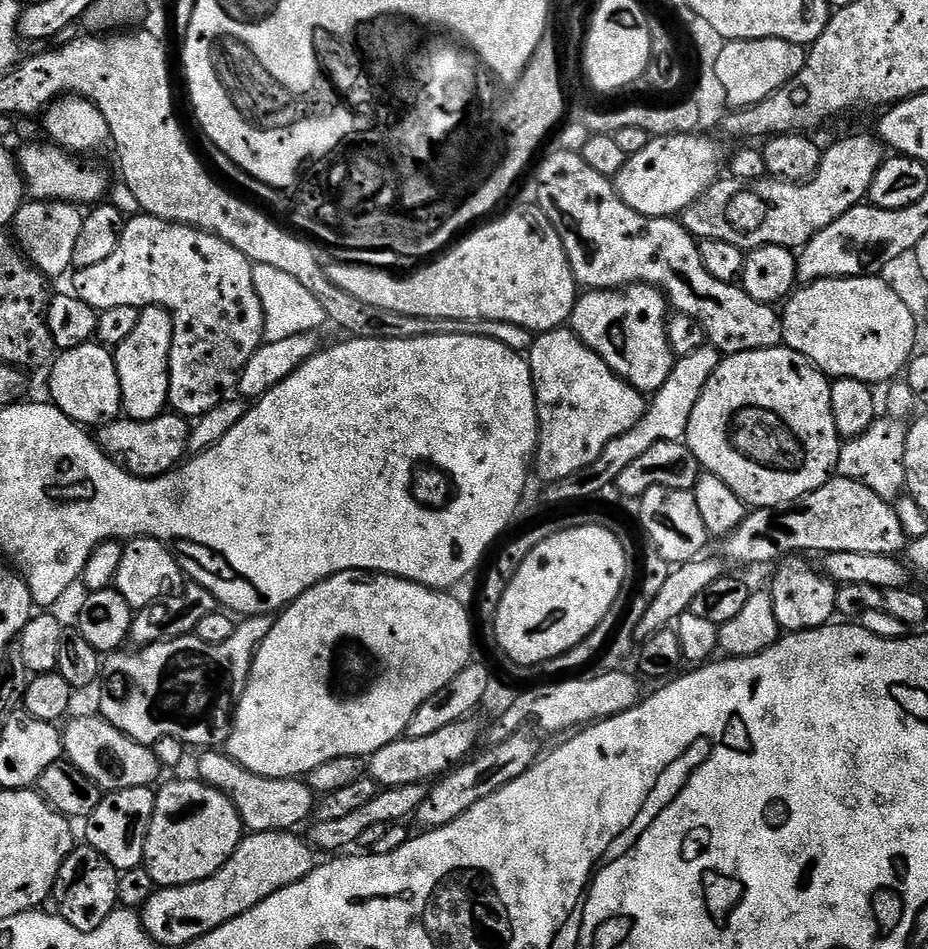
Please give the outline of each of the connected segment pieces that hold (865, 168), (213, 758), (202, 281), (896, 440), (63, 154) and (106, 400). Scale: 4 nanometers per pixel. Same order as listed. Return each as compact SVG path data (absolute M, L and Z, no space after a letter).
M875 135L844 136L841 140L834 141L829 148L823 149L820 169L811 180L803 182L783 181L779 178L749 180L741 187L744 189L734 193L733 196L728 188L720 188L717 192L708 190L682 213L682 223L688 232L700 240L730 242L745 250L761 248L763 244L799 250L811 240L814 234L830 226L830 222L842 218L842 214L849 212L867 197L868 188L874 182L874 174L884 165L885 159L886 148Z
M204 750L199 753L200 761L196 768L199 779L211 788L217 788L226 798L230 798L232 805L238 810L240 820L249 833L253 832L287 832L299 829L299 824L303 820L311 821L316 810L316 793L310 790L310 786L303 779L287 776L286 778L270 778L269 776L259 776L250 770L246 770L237 760L220 750Z
M136 214L136 217L129 219L125 223L124 229L120 232L120 241L114 250L114 254L110 254L110 258L106 258L102 262L98 262L98 266L90 266L89 268L79 269L75 273L76 277L72 280L71 291L77 300L86 302L86 306L96 309L97 313L104 313L113 310L116 306L132 306L138 309L142 308L164 308L174 322L174 338L172 339L172 353L170 354L170 390L168 391L168 408L177 416L185 418L195 418L206 414L206 410L214 410L214 406L218 406L229 395L228 392L237 387L240 382L240 375L246 366L246 362L250 362L250 358L254 354L254 350L258 350L260 345L265 343L264 339L264 311L262 310L262 302L258 302L258 290L254 290L254 278L252 277L251 260L246 258L246 254L242 254L242 250L234 250L234 246L230 246L230 242L226 242L222 238L218 238L212 232L204 232L201 228L190 228L186 224L171 224L169 220L160 220L156 216L147 214Z
M877 418L861 436L843 441L836 463L839 475L862 482L883 500L895 501L905 491L904 451L908 441L908 428L903 419Z
M51 143L28 144L18 152L20 174L24 179L27 195L32 200L64 200L77 206L95 206L105 199L108 192L108 176L92 164L83 164L83 159L73 153L53 146Z
M100 342L63 349L50 365L48 392L51 403L62 410L76 424L99 426L121 415L122 390L118 382L115 355Z

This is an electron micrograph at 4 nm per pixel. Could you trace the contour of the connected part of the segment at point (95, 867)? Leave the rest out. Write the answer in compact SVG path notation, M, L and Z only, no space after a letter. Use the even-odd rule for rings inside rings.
M87 846L73 847L70 855L62 862L56 875L56 885L52 887L52 896L56 900L55 911L78 930L98 930L98 926L102 926L102 922L106 922L108 915L118 907L119 877L116 867L105 856L98 854L98 850Z

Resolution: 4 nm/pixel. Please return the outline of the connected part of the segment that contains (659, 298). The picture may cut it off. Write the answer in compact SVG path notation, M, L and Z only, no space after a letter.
M629 284L623 290L588 290L577 295L571 331L610 366L610 370L640 392L657 392L670 378L674 363L668 340L670 305L663 292L651 284Z

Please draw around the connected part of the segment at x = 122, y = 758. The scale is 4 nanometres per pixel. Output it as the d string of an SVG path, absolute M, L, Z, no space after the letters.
M99 714L74 716L62 728L63 755L105 793L147 788L161 779L160 763L149 745L130 739L126 734L122 734L122 730L110 726L110 722L106 722Z

